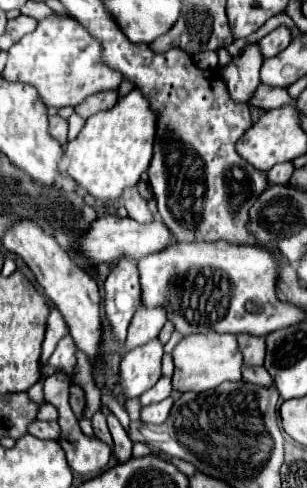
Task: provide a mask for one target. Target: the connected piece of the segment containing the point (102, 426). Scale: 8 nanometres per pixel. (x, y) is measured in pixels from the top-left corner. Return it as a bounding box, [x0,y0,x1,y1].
[92,413,112,447]

